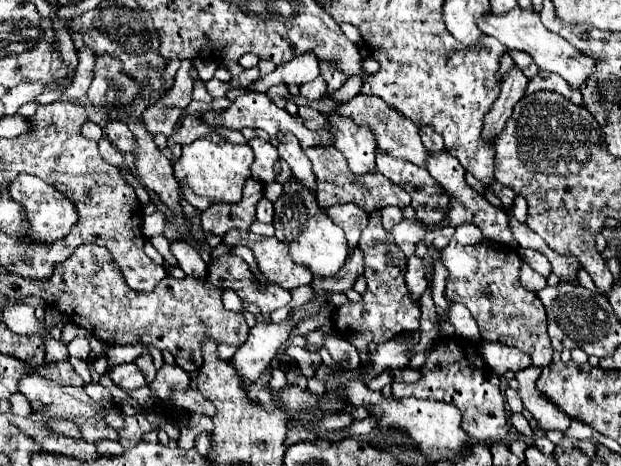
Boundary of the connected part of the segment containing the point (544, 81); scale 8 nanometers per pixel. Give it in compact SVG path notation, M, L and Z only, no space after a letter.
M540 70L539 73L529 81L525 93L526 95L533 94L540 90L558 92L574 104L583 105L581 92L578 89L574 89L558 74Z

